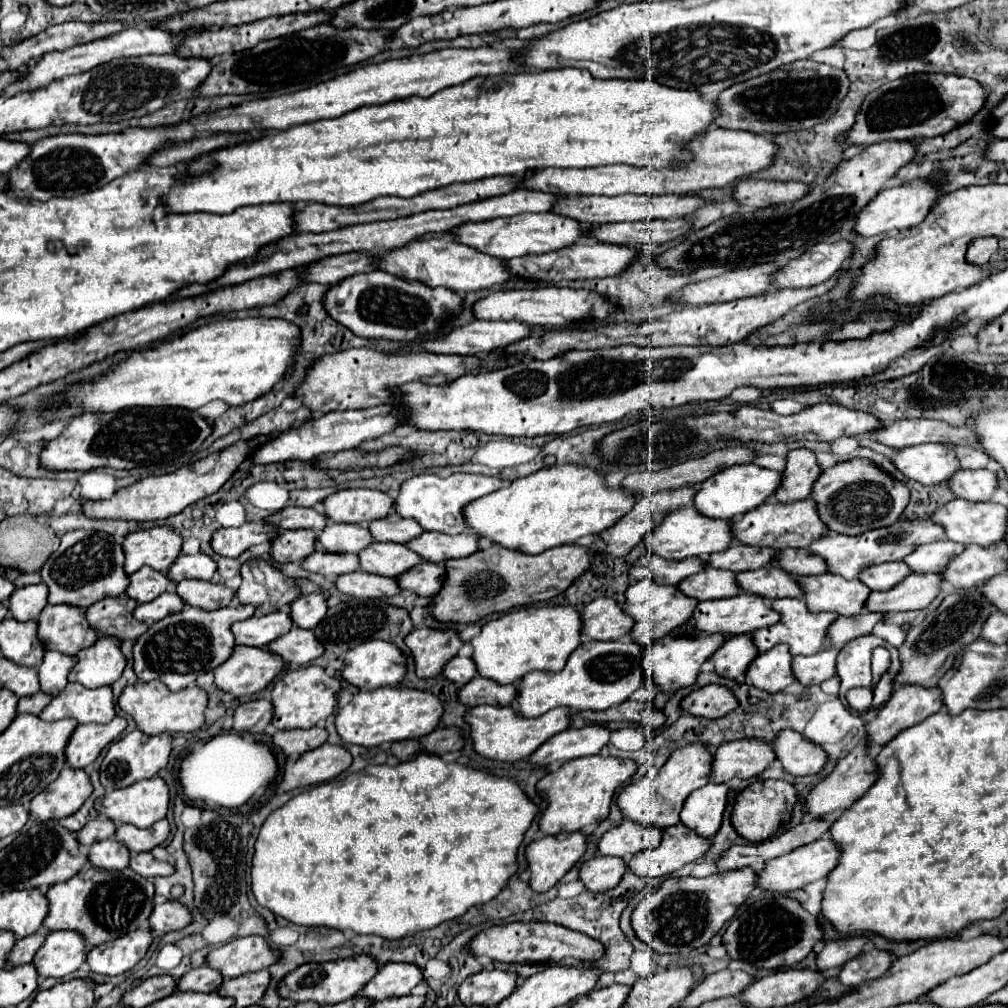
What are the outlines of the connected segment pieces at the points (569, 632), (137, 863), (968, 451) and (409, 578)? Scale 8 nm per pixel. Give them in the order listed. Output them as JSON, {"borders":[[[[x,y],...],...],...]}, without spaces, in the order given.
{"borders":[[[[570,605],[520,607],[518,611],[512,611],[498,619],[488,621],[486,625],[482,625],[482,631],[470,639],[470,645],[474,649],[472,659],[476,663],[478,675],[492,679],[500,685],[518,683],[522,679],[522,675],[526,675],[530,671],[550,671],[550,673],[560,671],[564,667],[570,651],[574,651],[574,647],[578,647],[578,643],[580,643],[580,613],[576,611],[576,607],[570,607]]],[[[136,853],[130,855],[130,869],[142,877],[158,877],[158,875],[170,875],[172,865],[170,863],[160,863],[156,861],[150,853]]],[[[970,445],[970,447],[952,447],[956,453],[956,459],[960,463],[962,469],[982,469],[990,463],[988,455],[984,455],[984,451],[980,451],[978,445]]],[[[422,561],[396,577],[398,587],[402,591],[412,591],[420,597],[434,597],[440,591],[442,579],[444,579],[444,567],[438,567],[428,561]]]]}

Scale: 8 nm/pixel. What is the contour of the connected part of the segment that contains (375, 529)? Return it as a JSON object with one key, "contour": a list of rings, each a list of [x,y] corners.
{"contour":[[[390,511],[390,515],[386,515],[384,519],[372,521],[368,525],[368,531],[374,541],[378,539],[406,539],[408,541],[424,533],[420,531],[420,527],[416,527],[416,523],[412,523],[412,519],[404,519],[396,515],[394,511]]]}

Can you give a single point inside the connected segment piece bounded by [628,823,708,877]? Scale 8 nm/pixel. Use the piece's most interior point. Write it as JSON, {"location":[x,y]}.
{"location":[679,846]}

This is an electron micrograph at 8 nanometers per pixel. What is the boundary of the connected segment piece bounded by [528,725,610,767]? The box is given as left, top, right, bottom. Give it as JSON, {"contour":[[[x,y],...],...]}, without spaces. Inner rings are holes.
{"contour":[[[596,725],[560,731],[552,739],[542,743],[528,757],[528,763],[542,767],[556,761],[570,761],[578,757],[598,755],[600,749],[608,743],[608,735],[610,731],[606,727],[596,727]]]}

